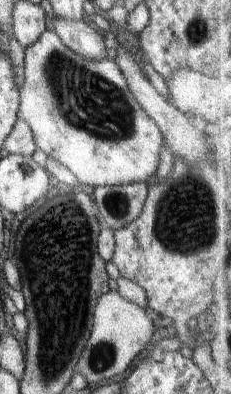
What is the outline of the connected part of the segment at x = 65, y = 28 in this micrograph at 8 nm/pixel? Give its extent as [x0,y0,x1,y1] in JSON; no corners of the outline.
[54,19,108,61]

